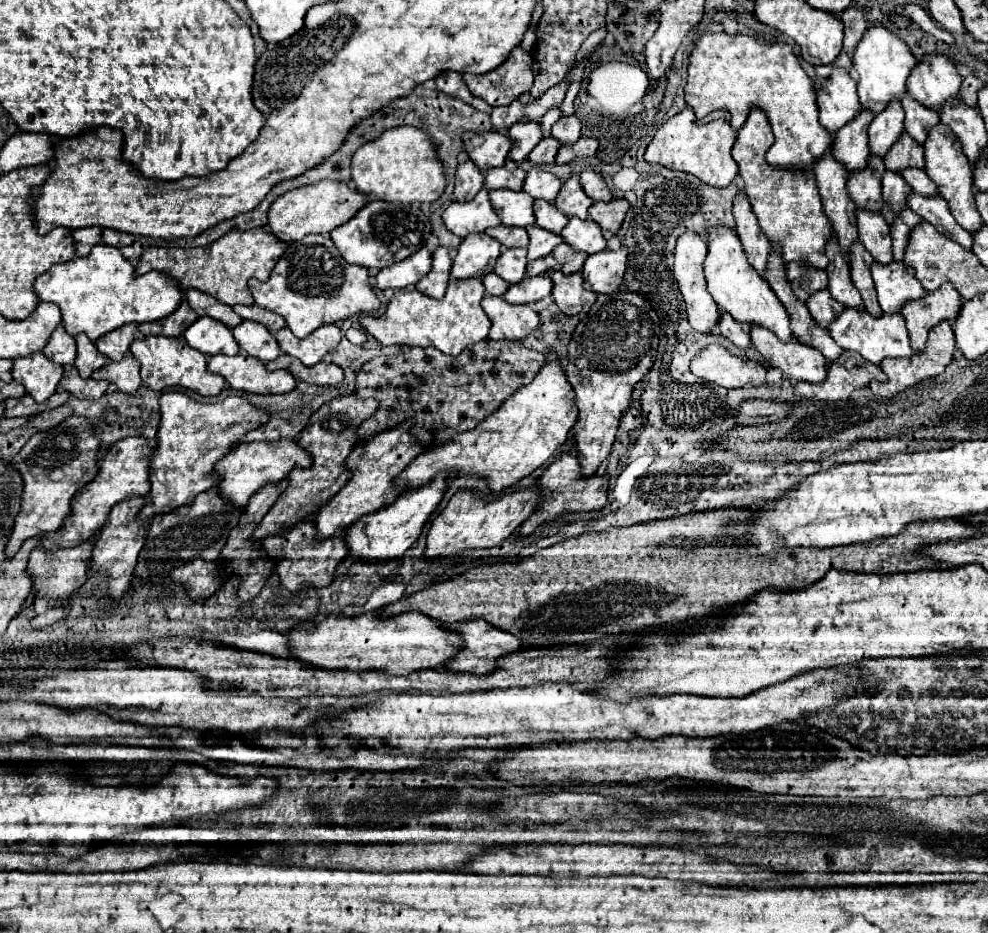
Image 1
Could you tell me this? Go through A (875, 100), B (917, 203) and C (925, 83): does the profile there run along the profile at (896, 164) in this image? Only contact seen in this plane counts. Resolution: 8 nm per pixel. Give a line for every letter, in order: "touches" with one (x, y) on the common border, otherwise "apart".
A: apart
B: apart
C: apart

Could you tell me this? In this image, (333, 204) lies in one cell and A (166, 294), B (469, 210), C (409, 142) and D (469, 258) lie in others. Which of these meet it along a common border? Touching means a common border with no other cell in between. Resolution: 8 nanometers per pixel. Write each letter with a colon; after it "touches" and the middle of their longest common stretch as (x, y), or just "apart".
A: apart
B: apart
C: touches (360, 191)
D: apart

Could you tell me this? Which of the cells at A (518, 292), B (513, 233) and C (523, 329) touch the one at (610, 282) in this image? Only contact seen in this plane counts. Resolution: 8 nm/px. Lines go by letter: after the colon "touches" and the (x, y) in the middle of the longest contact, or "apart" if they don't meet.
A: apart
B: apart
C: apart

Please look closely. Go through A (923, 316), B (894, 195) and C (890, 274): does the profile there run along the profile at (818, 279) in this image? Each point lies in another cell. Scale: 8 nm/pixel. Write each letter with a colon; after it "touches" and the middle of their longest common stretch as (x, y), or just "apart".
A: apart
B: apart
C: apart

